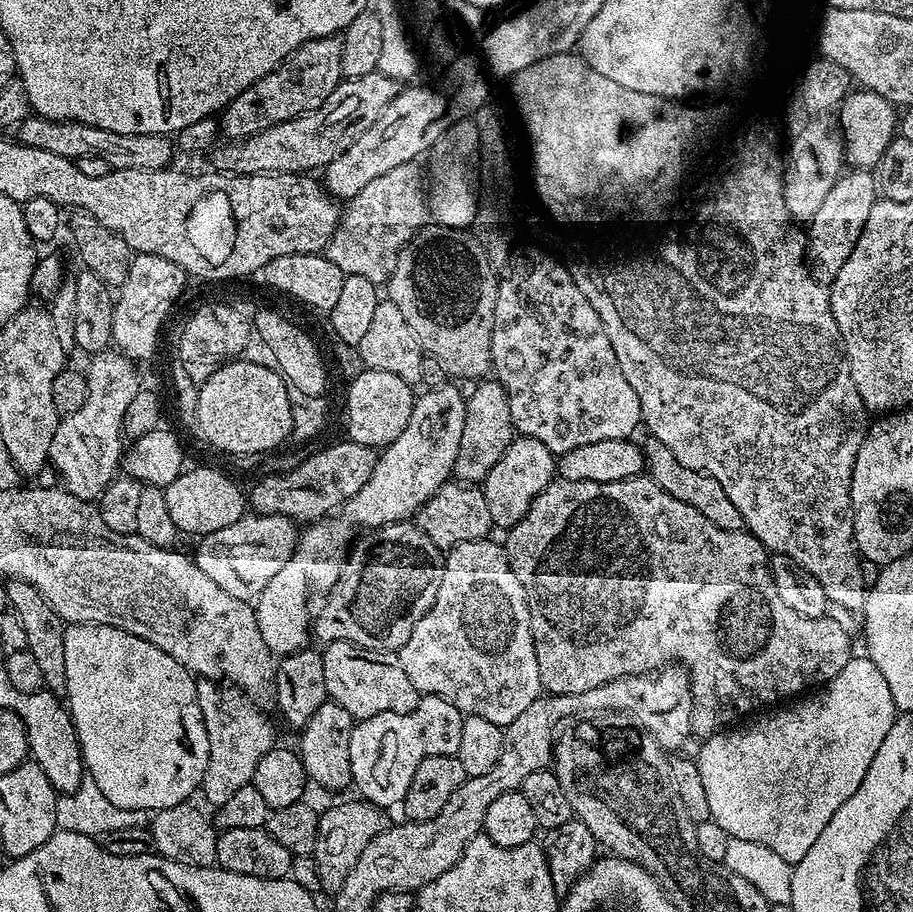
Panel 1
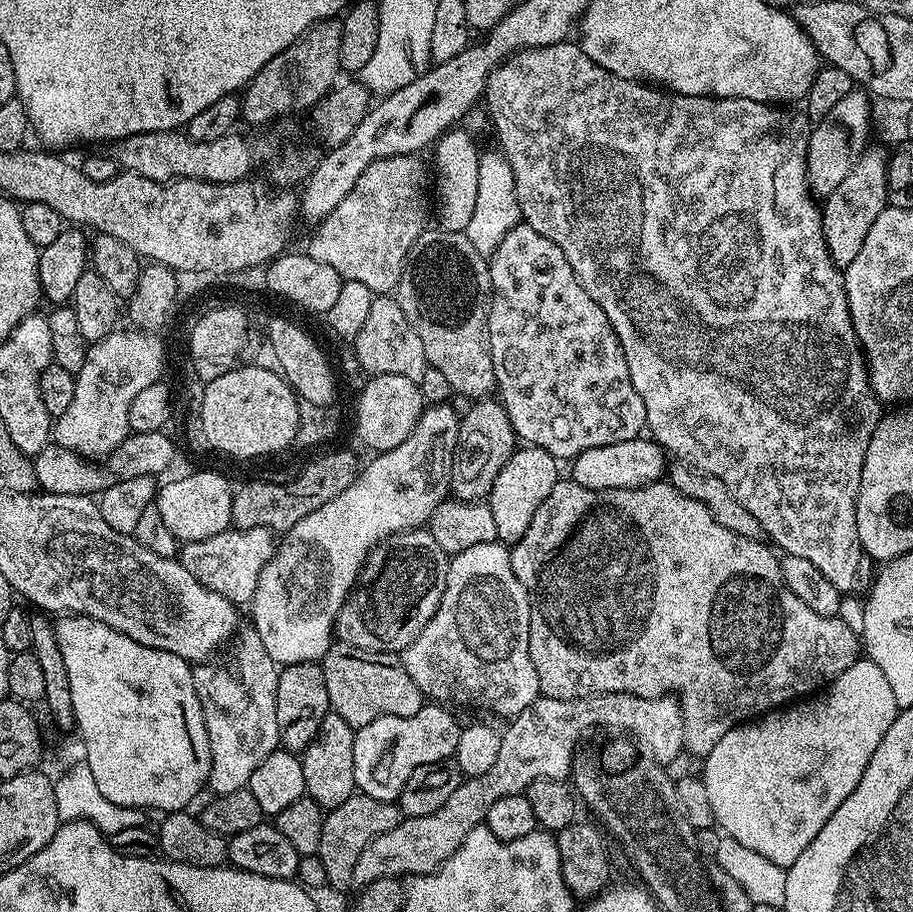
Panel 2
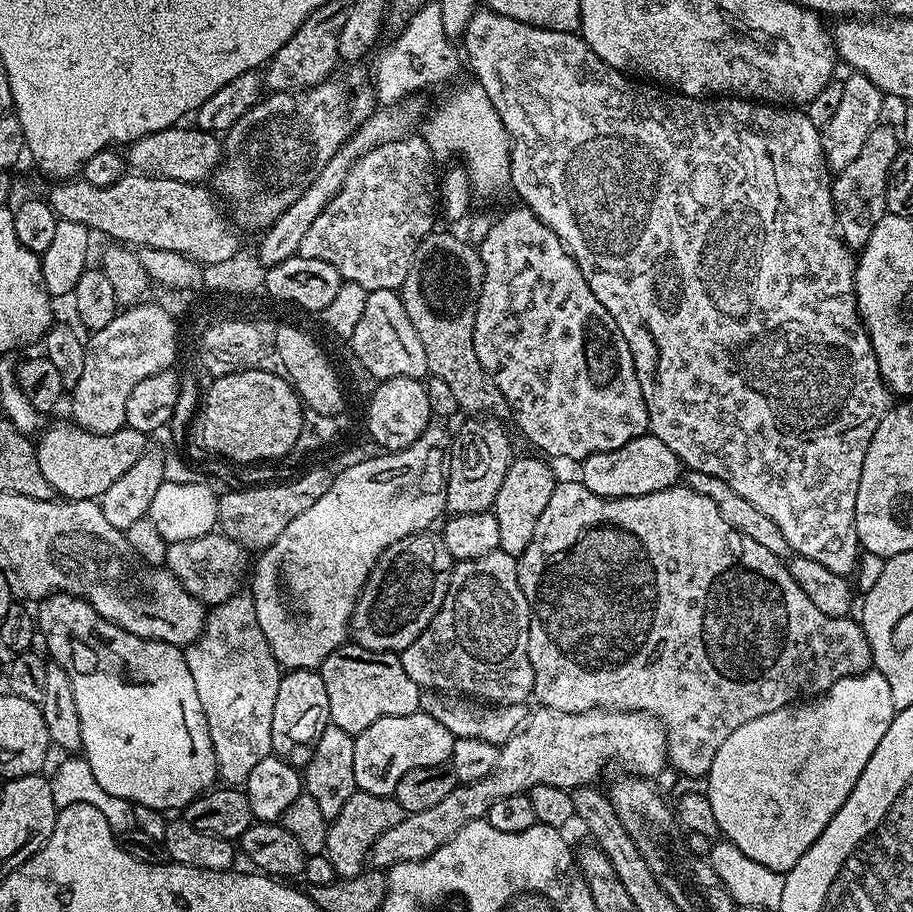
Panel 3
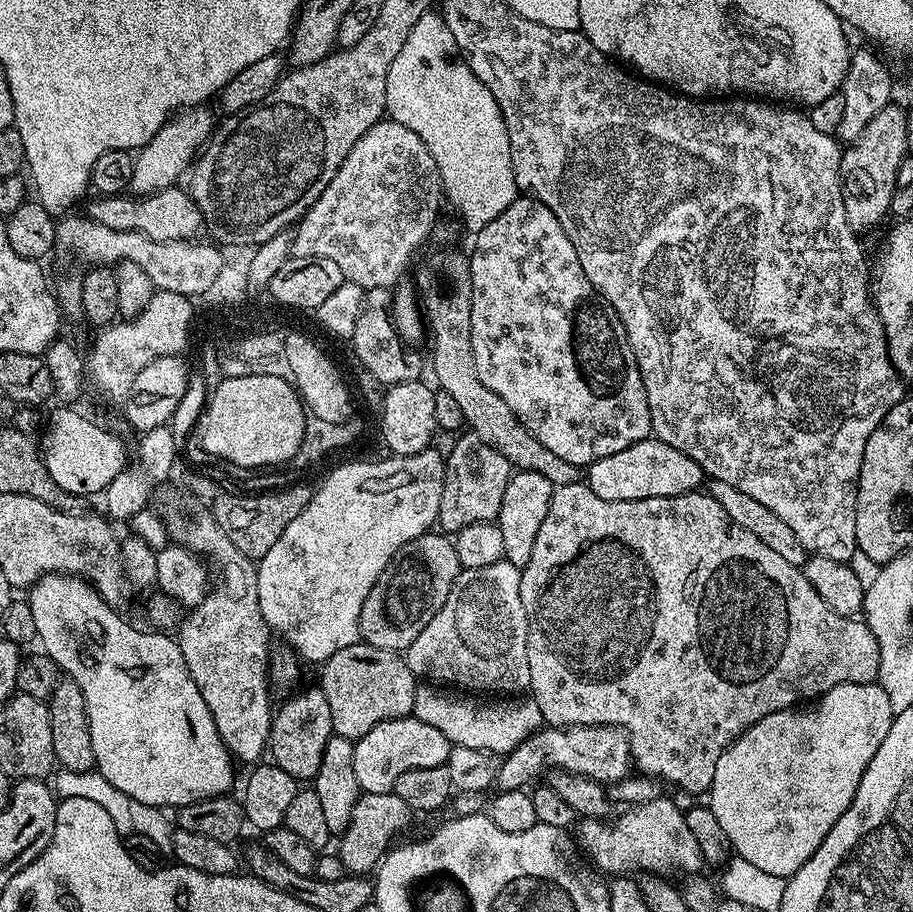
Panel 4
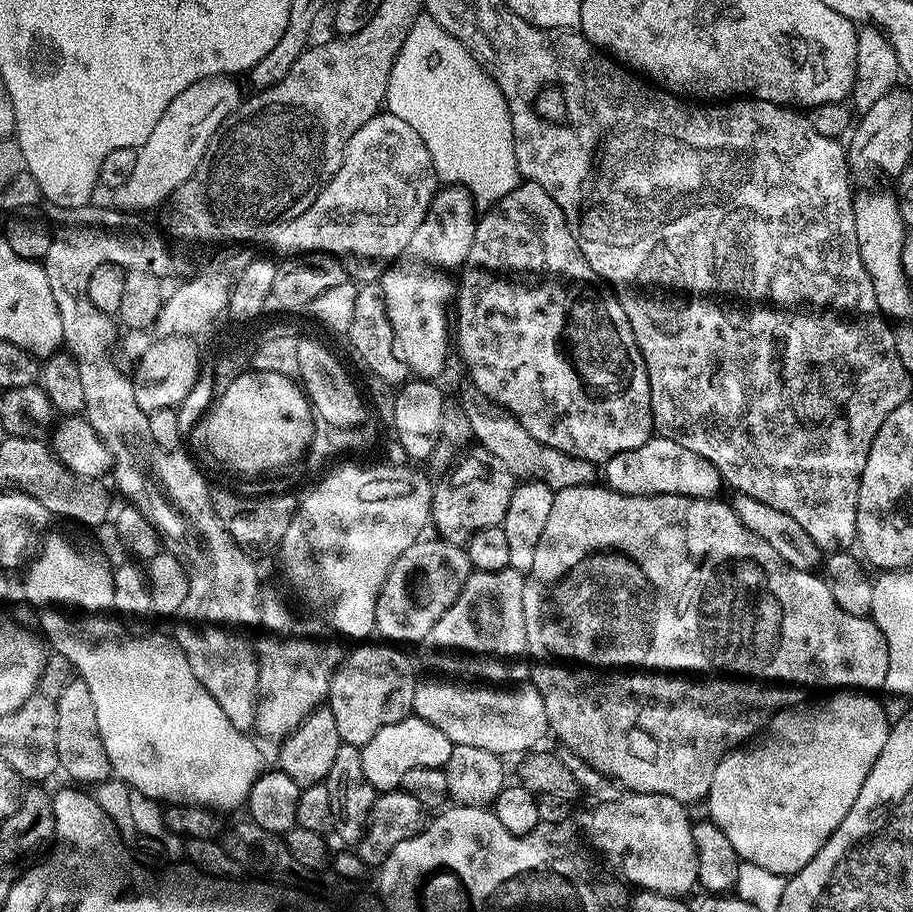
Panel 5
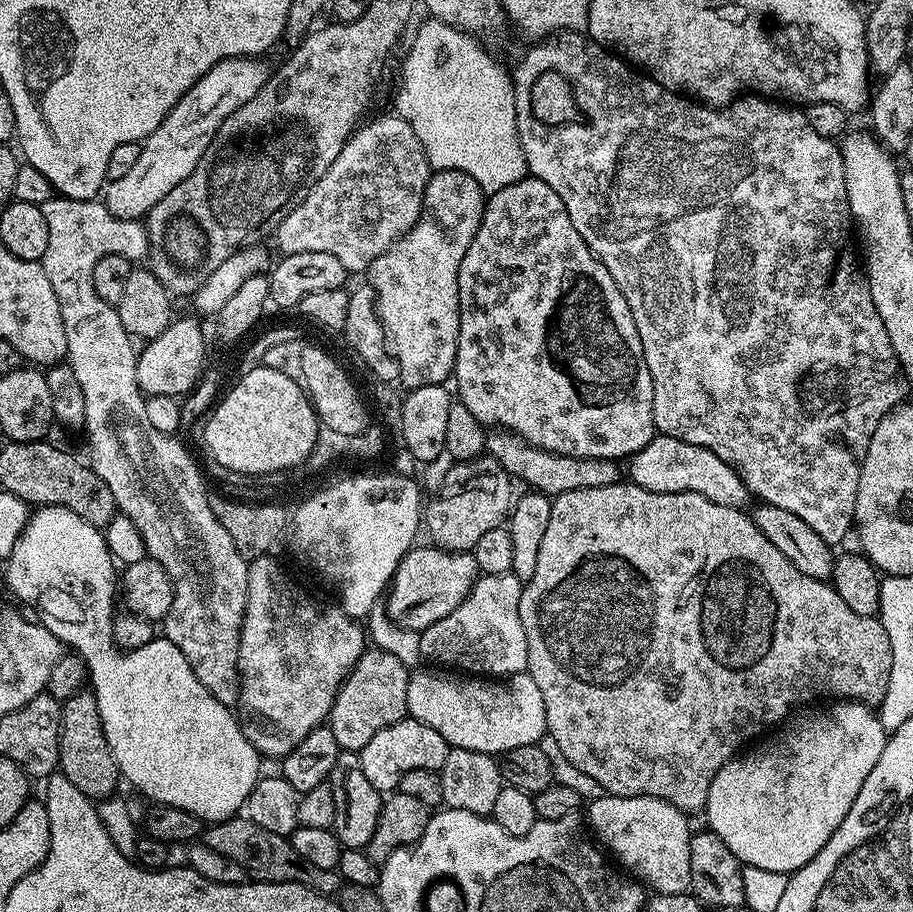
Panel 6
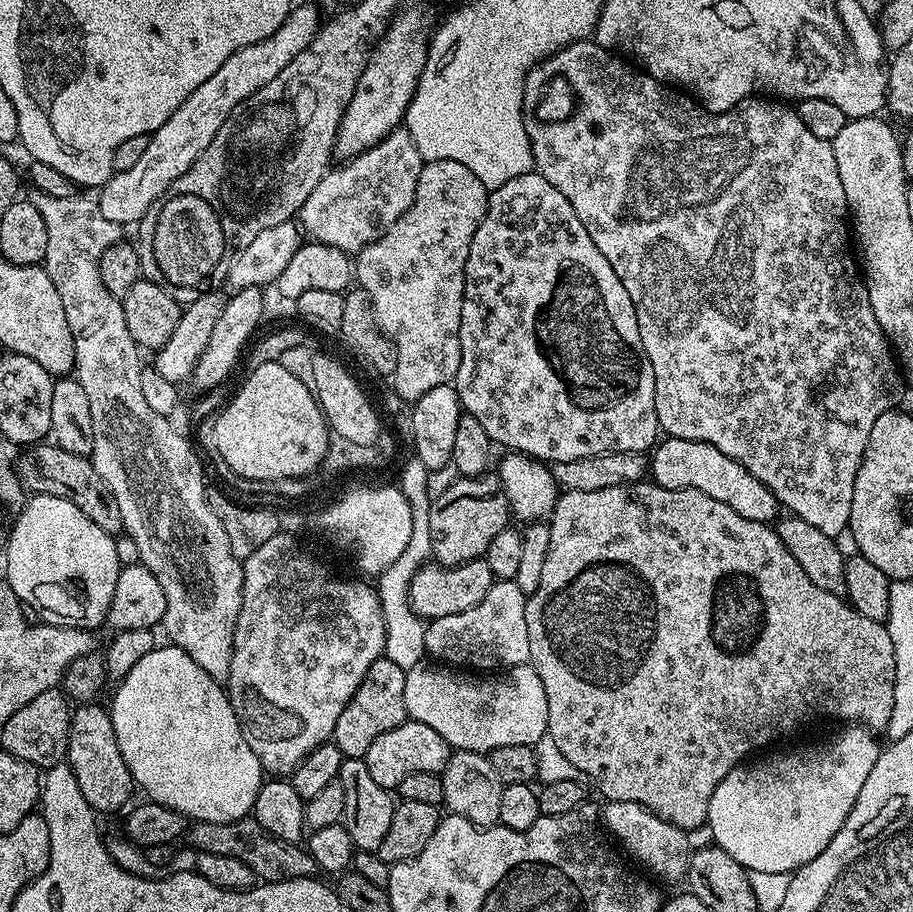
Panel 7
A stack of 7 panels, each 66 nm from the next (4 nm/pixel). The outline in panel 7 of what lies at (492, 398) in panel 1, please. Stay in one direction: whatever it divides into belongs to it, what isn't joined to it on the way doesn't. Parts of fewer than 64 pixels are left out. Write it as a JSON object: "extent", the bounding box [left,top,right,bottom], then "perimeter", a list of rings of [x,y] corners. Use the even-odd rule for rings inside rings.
{"extent":[429,475,509,568],"perimeter":[[[499,475],[459,478],[444,494],[436,496],[429,506],[431,559],[446,568],[481,559],[492,539],[509,524],[508,499],[504,496]]]}

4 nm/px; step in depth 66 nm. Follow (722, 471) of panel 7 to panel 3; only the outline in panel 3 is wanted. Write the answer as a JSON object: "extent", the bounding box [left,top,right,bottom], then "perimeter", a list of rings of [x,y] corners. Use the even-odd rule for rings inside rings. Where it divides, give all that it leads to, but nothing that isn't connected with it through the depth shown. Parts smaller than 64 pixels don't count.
{"extent":[578,434,682,498],"perimeter":[[[645,434],[602,454],[590,454],[579,465],[578,479],[594,494],[602,498],[630,498],[638,494],[654,494],[681,483],[682,465],[678,454],[657,436]]]}

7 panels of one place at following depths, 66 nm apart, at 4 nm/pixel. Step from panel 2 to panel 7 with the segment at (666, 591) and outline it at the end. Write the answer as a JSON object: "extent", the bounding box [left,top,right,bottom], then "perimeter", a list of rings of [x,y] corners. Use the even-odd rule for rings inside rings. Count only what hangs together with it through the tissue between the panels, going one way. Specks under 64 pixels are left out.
{"extent":[524,482,896,830],"perimeter":[[[641,482],[641,483],[638,483],[638,484],[627,484],[627,485],[626,485],[626,486],[610,486],[610,487],[609,487],[609,488],[607,488],[607,489],[606,489],[606,490],[578,490],[578,491],[577,491],[577,492],[565,492],[565,491],[561,491],[561,492],[560,492],[560,493],[559,493],[559,495],[557,495],[557,497],[556,497],[556,505],[555,505],[555,506],[554,506],[554,510],[553,510],[553,511],[552,511],[552,515],[551,515],[551,517],[550,517],[550,523],[549,523],[549,524],[548,524],[548,529],[549,529],[549,530],[550,530],[550,550],[546,550],[546,563],[545,563],[545,564],[543,564],[543,566],[542,566],[542,579],[541,579],[541,581],[539,581],[539,582],[538,582],[538,590],[534,590],[534,591],[533,591],[533,592],[531,592],[531,594],[530,594],[530,595],[529,595],[529,596],[528,596],[528,597],[527,597],[527,599],[525,599],[525,602],[524,602],[524,605],[525,605],[525,606],[526,606],[526,635],[528,635],[528,636],[529,636],[529,637],[530,637],[530,654],[529,654],[529,655],[528,655],[528,658],[529,658],[529,661],[530,661],[530,663],[531,663],[531,666],[532,666],[532,669],[534,669],[534,670],[535,670],[535,672],[536,672],[536,673],[537,673],[537,674],[538,674],[538,678],[542,678],[542,690],[546,690],[546,710],[547,710],[547,711],[548,711],[548,731],[547,731],[547,733],[546,733],[546,734],[547,734],[547,735],[548,735],[548,736],[549,736],[549,737],[550,737],[550,738],[554,738],[554,743],[555,743],[555,744],[557,744],[557,746],[558,746],[558,750],[562,750],[562,755],[563,755],[563,756],[564,756],[564,757],[565,757],[565,758],[567,758],[567,760],[568,760],[568,761],[569,761],[569,762],[571,762],[571,764],[573,764],[573,765],[574,765],[574,766],[578,766],[578,770],[579,770],[579,771],[580,771],[580,774],[581,774],[581,777],[583,777],[583,779],[584,779],[584,780],[585,780],[585,781],[588,781],[588,780],[592,780],[592,784],[593,784],[593,786],[594,786],[594,787],[596,787],[596,788],[597,788],[597,790],[598,790],[598,791],[600,791],[600,792],[601,792],[601,794],[602,794],[602,795],[604,795],[604,796],[605,796],[605,797],[604,797],[604,798],[603,798],[603,799],[604,799],[604,800],[605,800],[605,801],[608,801],[608,802],[609,802],[609,801],[613,801],[613,800],[617,800],[617,801],[618,801],[618,802],[632,802],[632,803],[640,803],[640,804],[641,804],[641,806],[642,806],[642,807],[646,807],[646,808],[649,808],[649,810],[651,810],[651,811],[652,811],[652,812],[653,812],[653,813],[654,813],[654,814],[656,814],[656,815],[658,815],[658,816],[660,816],[660,817],[662,817],[662,818],[663,818],[663,819],[666,819],[666,820],[668,820],[668,821],[670,821],[670,823],[673,823],[673,824],[674,824],[674,826],[676,826],[676,827],[680,827],[680,828],[683,828],[683,829],[685,829],[685,830],[692,830],[692,828],[701,828],[701,829],[703,829],[703,828],[704,828],[704,827],[705,827],[705,825],[707,825],[707,823],[708,823],[708,811],[709,811],[709,810],[710,810],[710,798],[711,798],[711,797],[712,797],[712,795],[713,795],[713,794],[714,794],[714,790],[715,790],[715,789],[716,789],[716,787],[717,787],[717,786],[718,786],[718,782],[722,782],[722,778],[726,778],[726,774],[730,774],[730,770],[734,770],[734,769],[735,769],[735,768],[736,768],[736,766],[737,766],[737,764],[742,764],[742,763],[745,763],[745,761],[747,761],[747,760],[748,760],[748,759],[749,759],[749,757],[751,757],[751,756],[752,756],[752,755],[753,755],[753,754],[756,754],[756,753],[752,753],[752,754],[751,754],[751,752],[756,752],[756,751],[758,751],[758,750],[759,750],[759,748],[764,748],[764,747],[766,747],[766,746],[767,746],[767,744],[768,744],[768,743],[770,743],[770,742],[771,742],[771,740],[776,740],[776,739],[778,739],[778,738],[779,738],[779,736],[780,736],[780,732],[792,732],[792,731],[794,731],[794,730],[795,730],[795,728],[796,728],[796,724],[808,724],[808,723],[810,723],[810,722],[811,722],[811,720],[812,720],[812,716],[824,716],[824,715],[828,715],[828,716],[837,716],[837,718],[838,718],[838,719],[840,719],[840,720],[848,720],[848,721],[844,721],[844,722],[851,722],[851,723],[852,723],[852,724],[853,724],[853,725],[856,725],[856,726],[863,726],[863,727],[865,727],[865,728],[867,728],[867,729],[869,729],[869,730],[877,730],[877,729],[876,729],[876,728],[881,728],[881,730],[884,730],[884,729],[887,729],[887,728],[888,728],[888,723],[889,723],[889,722],[890,722],[890,718],[891,718],[891,717],[892,717],[892,711],[893,711],[893,710],[894,710],[894,686],[895,686],[895,685],[896,685],[896,659],[895,659],[895,658],[894,658],[894,642],[893,642],[893,641],[892,641],[892,639],[891,639],[891,638],[890,638],[890,634],[889,634],[889,633],[888,633],[888,625],[887,625],[887,623],[884,623],[884,622],[881,622],[881,621],[879,621],[879,620],[875,620],[875,619],[874,619],[874,618],[862,618],[862,614],[858,614],[858,610],[854,610],[854,609],[853,609],[853,608],[852,608],[852,605],[851,605],[851,604],[849,604],[849,603],[848,603],[848,601],[847,601],[847,599],[845,599],[845,597],[842,597],[842,596],[835,596],[835,595],[834,595],[834,594],[830,594],[830,590],[821,590],[821,588],[819,588],[819,587],[818,587],[818,586],[814,586],[814,582],[810,582],[810,578],[806,578],[806,570],[802,570],[802,566],[798,566],[798,562],[794,562],[794,554],[790,554],[790,553],[789,553],[789,552],[788,552],[788,551],[787,551],[787,550],[786,550],[786,546],[785,546],[785,545],[784,545],[784,543],[783,543],[783,542],[782,542],[782,538],[778,538],[778,534],[777,534],[777,533],[776,533],[776,529],[775,529],[775,527],[772,527],[772,526],[769,526],[769,525],[768,525],[768,524],[763,524],[763,523],[762,523],[762,522],[750,522],[750,518],[742,518],[742,514],[738,514],[738,513],[737,513],[737,512],[736,512],[736,511],[735,511],[735,510],[730,510],[730,506],[726,506],[726,502],[718,502],[718,498],[710,498],[710,494],[702,494],[702,490],[690,490],[690,489],[689,489],[689,488],[679,488],[679,489],[678,489],[678,490],[670,490],[670,489],[669,489],[669,488],[664,488],[664,487],[662,487],[662,485],[661,485],[661,484],[658,484],[658,483],[655,483],[655,482]]]}

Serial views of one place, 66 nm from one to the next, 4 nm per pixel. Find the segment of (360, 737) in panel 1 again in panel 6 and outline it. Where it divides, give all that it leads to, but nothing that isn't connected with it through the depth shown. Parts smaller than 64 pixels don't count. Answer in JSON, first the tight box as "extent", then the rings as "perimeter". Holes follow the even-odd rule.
{"extent":[358,718,450,794],"perimeter":[[[405,718],[394,722],[394,726],[386,726],[366,742],[358,755],[362,774],[374,785],[381,794],[391,793],[399,789],[402,774],[410,774],[410,770],[430,770],[435,772],[446,762],[450,746],[438,734],[438,730],[430,730],[422,722]]]}

